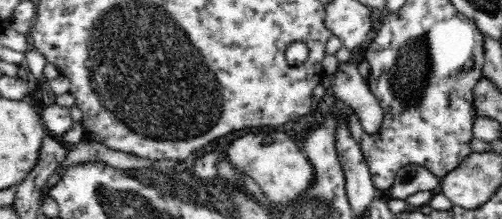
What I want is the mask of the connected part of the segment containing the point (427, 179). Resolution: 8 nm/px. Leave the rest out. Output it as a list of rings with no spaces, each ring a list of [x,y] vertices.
[[[407,165],[398,171],[395,181],[389,188],[389,198],[407,200],[407,197],[419,191],[437,192],[441,187],[441,178],[419,165]]]

